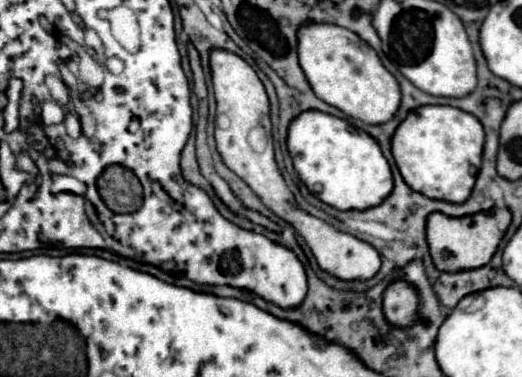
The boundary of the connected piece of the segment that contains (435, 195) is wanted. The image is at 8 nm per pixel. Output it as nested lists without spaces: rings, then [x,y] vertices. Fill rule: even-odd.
[[[423,105],[407,115],[393,135],[393,157],[405,183],[431,199],[463,203],[475,185],[483,155],[483,125],[467,111],[447,105]]]

